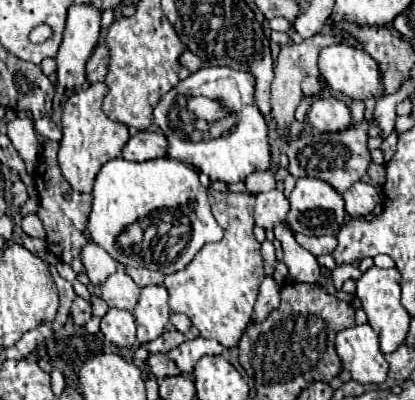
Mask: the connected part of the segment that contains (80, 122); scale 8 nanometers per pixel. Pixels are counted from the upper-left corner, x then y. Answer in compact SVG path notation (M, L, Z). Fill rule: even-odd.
M93 83L87 89L71 95L63 105L63 117L61 117L63 139L59 149L59 167L71 189L79 193L91 193L99 169L109 159L121 157L121 149L129 139L127 125L107 119L107 115L101 111L101 101L105 93L107 93L105 83Z

